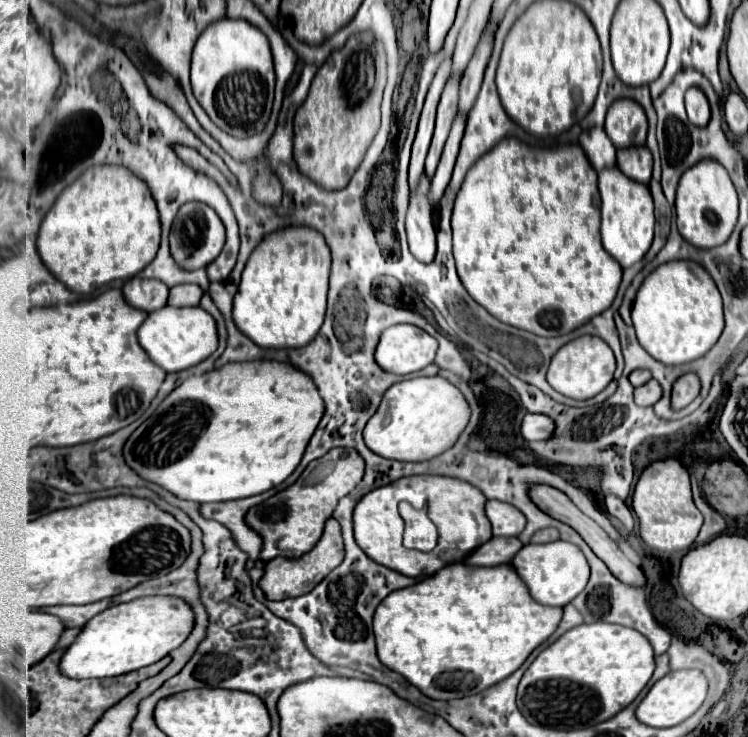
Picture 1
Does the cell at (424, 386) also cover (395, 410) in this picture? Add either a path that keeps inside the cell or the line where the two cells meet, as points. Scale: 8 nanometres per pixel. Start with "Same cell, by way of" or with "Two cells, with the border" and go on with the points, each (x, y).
Same cell, by way of (404, 410)

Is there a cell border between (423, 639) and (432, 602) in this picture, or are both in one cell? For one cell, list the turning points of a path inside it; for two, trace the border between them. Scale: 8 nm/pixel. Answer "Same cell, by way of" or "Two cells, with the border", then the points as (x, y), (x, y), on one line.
Same cell, by way of (443, 612)

